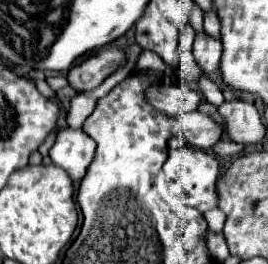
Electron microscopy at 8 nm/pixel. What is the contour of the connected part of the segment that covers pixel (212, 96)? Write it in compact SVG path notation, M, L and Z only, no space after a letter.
M199 74L197 86L199 86L201 94L207 98L207 102L211 102L211 104L215 104L215 106L221 106L221 104L223 104L223 94L221 94L221 90L217 88L215 82L207 80L205 74Z

